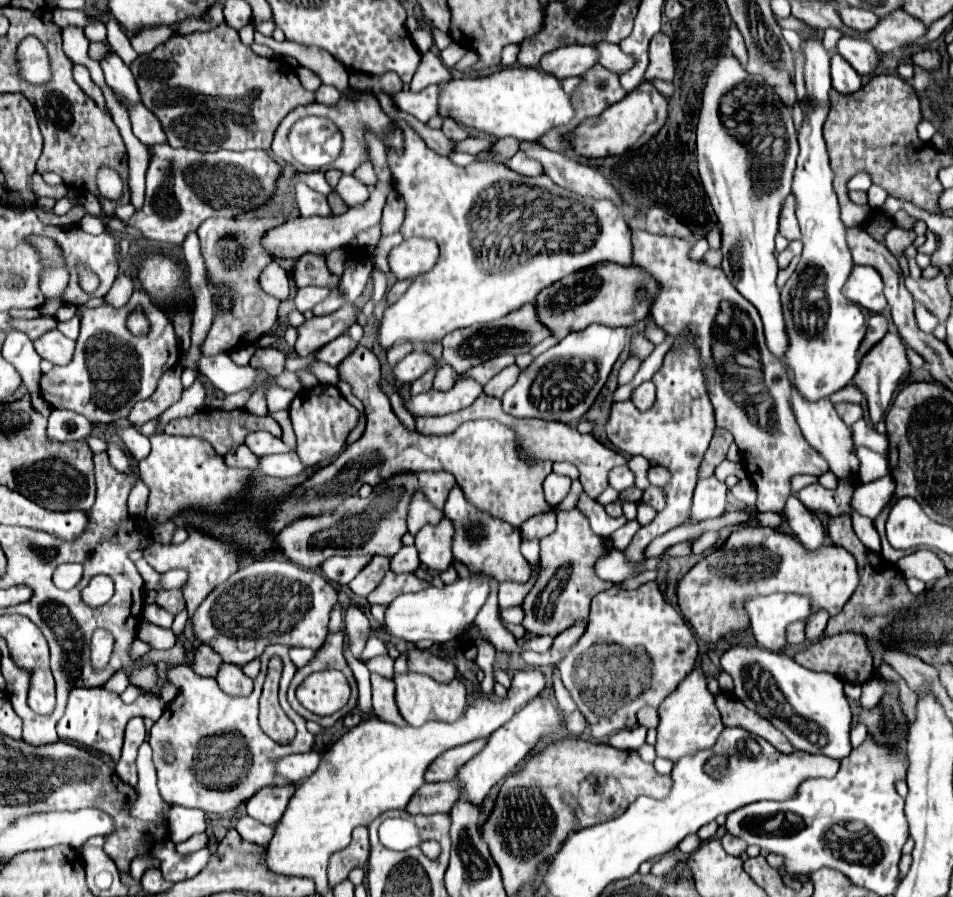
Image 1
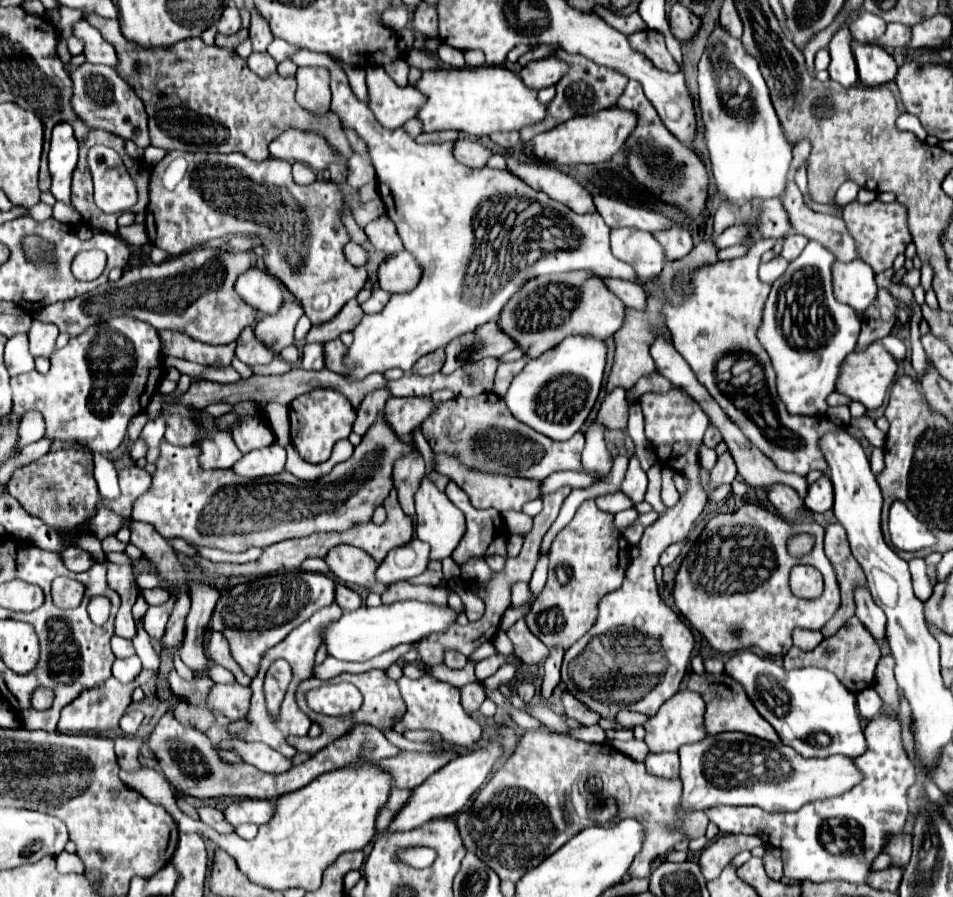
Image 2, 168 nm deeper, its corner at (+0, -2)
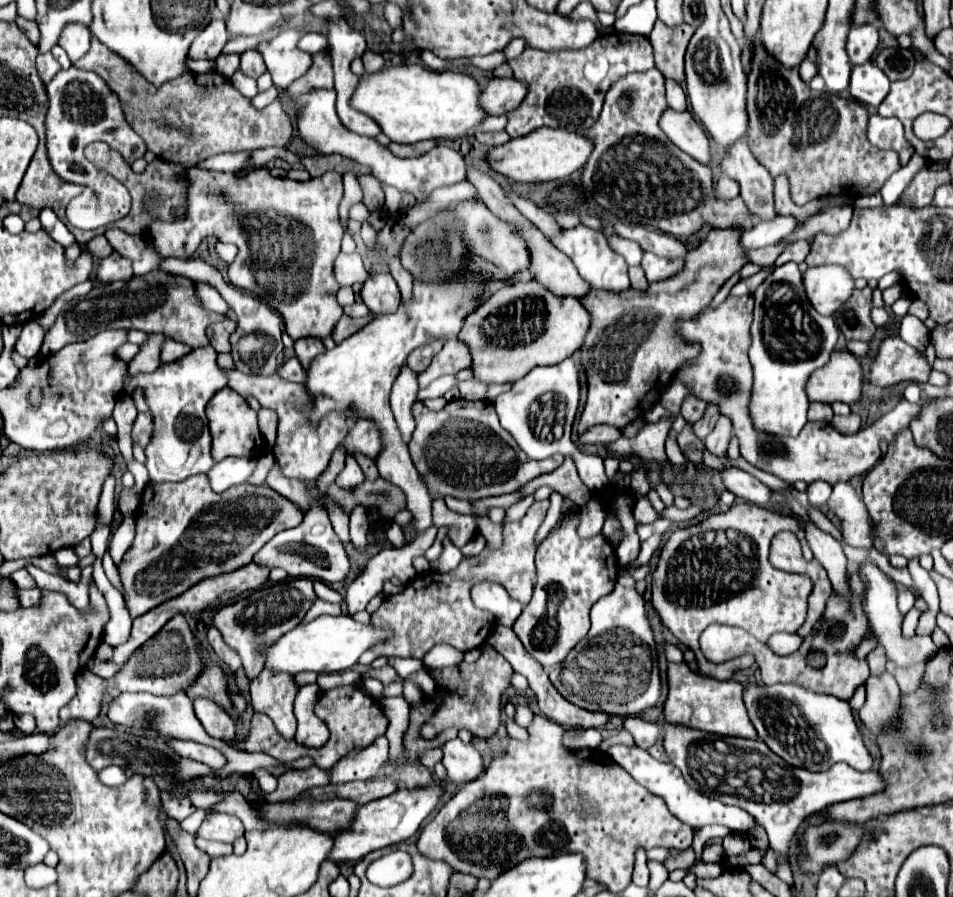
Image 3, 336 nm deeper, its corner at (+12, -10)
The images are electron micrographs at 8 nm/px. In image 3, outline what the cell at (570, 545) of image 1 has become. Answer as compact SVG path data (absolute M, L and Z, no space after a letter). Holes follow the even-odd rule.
M569 516L563 520L561 528L547 536L537 548L537 584L531 602L523 608L513 630L523 642L525 650L543 666L551 668L569 654L569 650L587 636L589 632L589 610L591 606L611 594L619 562L615 558L613 546L599 534L591 540L577 536L579 516Z

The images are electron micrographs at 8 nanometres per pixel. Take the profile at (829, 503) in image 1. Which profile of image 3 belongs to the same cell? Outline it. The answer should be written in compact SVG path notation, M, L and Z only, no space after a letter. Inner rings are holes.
M817 480L817 482L811 482L809 488L807 488L807 496L809 496L809 504L811 506L823 506L829 496L831 496L831 484L827 484L825 480Z

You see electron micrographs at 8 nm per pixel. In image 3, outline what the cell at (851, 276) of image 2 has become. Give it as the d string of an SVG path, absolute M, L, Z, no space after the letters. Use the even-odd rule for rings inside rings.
M831 264L807 268L803 272L803 286L811 306L823 316L833 316L855 288L851 278L847 278L847 272L841 266Z

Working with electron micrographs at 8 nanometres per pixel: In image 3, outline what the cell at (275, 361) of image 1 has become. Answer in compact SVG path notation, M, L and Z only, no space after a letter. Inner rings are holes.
M225 316L223 322L215 322L207 328L207 338L211 342L211 346L217 350L217 352L229 352L231 346L229 346L229 336L235 332L235 326L237 322L231 320L229 316Z

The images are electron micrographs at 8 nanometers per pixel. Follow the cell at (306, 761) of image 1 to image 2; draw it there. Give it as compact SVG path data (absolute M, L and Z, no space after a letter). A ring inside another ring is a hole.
M223 742L223 748L235 750L247 764L269 774L283 774L293 768L291 758L285 758L261 742Z

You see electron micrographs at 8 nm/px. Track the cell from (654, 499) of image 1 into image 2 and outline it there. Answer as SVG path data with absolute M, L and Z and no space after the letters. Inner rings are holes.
M663 468L663 490L661 490L661 500L663 500L665 506L675 506L675 502L679 500L679 492L675 490L671 476L673 476L673 470Z

